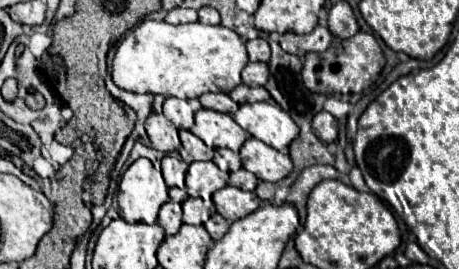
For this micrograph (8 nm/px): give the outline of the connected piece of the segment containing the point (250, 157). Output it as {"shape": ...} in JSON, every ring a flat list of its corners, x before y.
{"shape":[[248,138,240,148,242,166,266,182,278,182,292,172,292,160,288,154,264,144,262,140]]}

